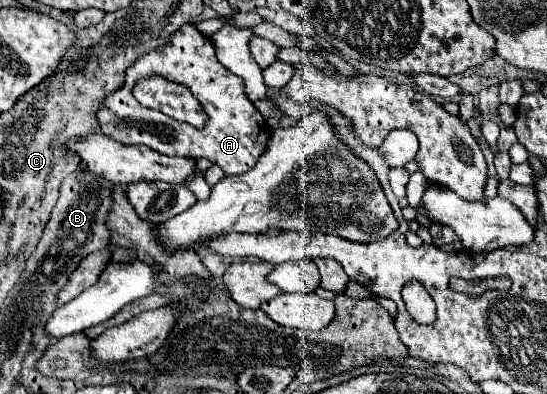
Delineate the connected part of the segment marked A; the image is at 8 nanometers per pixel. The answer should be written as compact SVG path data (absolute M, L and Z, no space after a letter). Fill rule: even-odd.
M190 23L170 35L170 43L166 43L166 47L158 47L158 51L150 51L150 55L142 55L142 59L138 59L134 67L126 69L126 85L122 85L120 91L112 91L110 95L106 95L106 99L102 99L102 107L98 109L98 129L118 143L146 145L162 155L188 159L206 157L216 163L226 175L242 175L250 171L268 143L266 137L270 139L270 127L266 125L260 111L246 97L244 81L222 67L222 63L218 63L212 41ZM152 73L182 83L192 91L192 95L202 103L208 113L208 123L204 129L174 121L160 111L142 107L134 99L134 83Z

